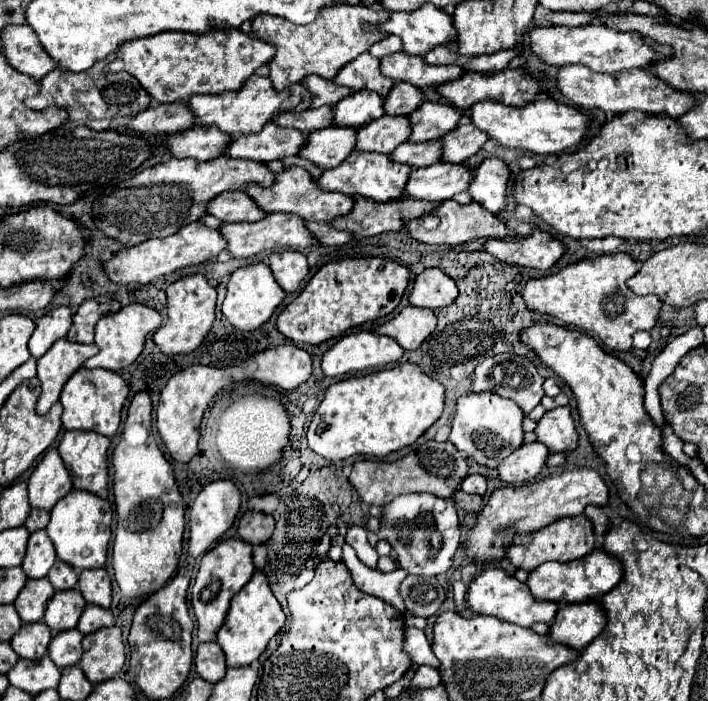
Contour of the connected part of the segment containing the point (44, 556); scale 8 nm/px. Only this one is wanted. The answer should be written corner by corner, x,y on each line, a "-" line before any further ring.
44,530
32,532
26,548
26,556
22,562
22,568
28,578
44,578
48,576
48,570
56,562
54,546

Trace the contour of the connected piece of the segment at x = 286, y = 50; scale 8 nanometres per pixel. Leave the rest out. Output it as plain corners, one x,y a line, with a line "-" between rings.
334,4
320,10
316,20
308,26
296,26
284,18
276,18
272,14
260,14
252,20
252,34
264,42
276,46
276,56
268,64
270,80
276,90
284,90
294,82
302,82
310,74
318,74
322,78
334,80
336,74
352,62
356,56
366,52
374,42
386,38
386,32
364,30
364,6
350,4

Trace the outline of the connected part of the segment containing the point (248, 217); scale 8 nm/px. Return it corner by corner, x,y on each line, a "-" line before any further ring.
244,190
220,194
220,198
212,200
212,206
208,210
222,222
256,222
266,216
266,212
258,208

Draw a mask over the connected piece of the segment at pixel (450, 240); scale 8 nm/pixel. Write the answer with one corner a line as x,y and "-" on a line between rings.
454,200
442,202
428,216
406,222
406,230
418,242
438,244
438,246
458,246
458,244
478,240
478,238
514,238
516,236
516,232
510,230
504,220
500,220
496,214
490,214
488,210
484,210
478,202
470,202
464,206
464,204
458,204

